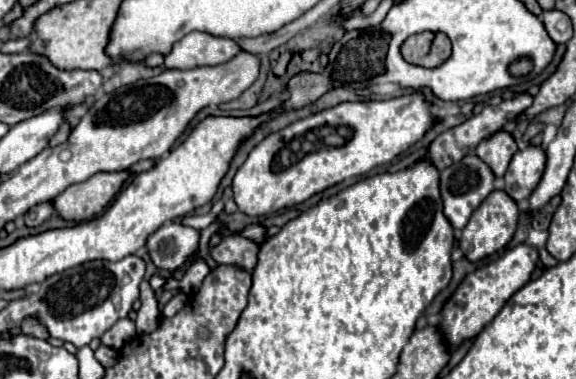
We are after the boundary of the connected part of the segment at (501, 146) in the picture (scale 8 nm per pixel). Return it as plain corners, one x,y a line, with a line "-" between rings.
499,131
499,133
493,133
489,139
481,141
475,149
475,155
483,159
489,165
489,169
493,171
495,179
499,179
505,175
515,151
517,151
517,145
513,137
505,131

